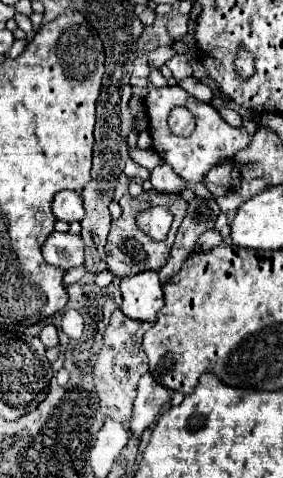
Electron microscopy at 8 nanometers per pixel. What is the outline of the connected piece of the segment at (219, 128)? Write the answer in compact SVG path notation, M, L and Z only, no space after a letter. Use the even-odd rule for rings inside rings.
M181 86L153 88L145 96L143 104L145 104L147 120L149 120L149 136L153 140L153 144L151 144L153 150L161 156L163 162L167 162L187 182L201 182L201 178L209 172L211 166L215 166L221 158L233 158L239 150L247 148L247 144L251 140L251 136L247 134L245 128L229 126L211 104L195 100ZM173 106L187 106L193 112L193 116L197 120L197 126L195 126L195 132L191 136L181 138L181 136L175 136L169 130L167 116L169 116Z

